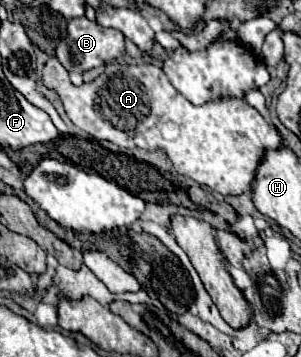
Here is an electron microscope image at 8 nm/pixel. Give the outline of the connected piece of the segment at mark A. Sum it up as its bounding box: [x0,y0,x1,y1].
[42,57,282,195]

